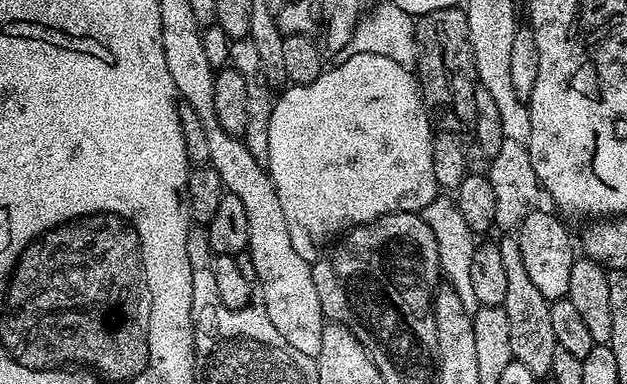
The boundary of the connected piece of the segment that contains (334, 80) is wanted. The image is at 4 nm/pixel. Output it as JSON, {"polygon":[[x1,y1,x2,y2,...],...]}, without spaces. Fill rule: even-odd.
{"polygon":[[377,53,354,54,347,62,322,71,320,76,308,85,291,84,278,93,273,114,269,118,269,154,265,167,271,173,277,198,281,198,281,210,285,213,285,222,289,226,289,242,293,242,293,250,297,250,297,254,301,254,301,258,308,262,318,260,332,241,350,232,352,228,394,212,422,213,423,208,429,206,441,192,433,174,433,124,425,115,423,97,419,95,416,77,406,67,393,62,393,58,385,58]]}

